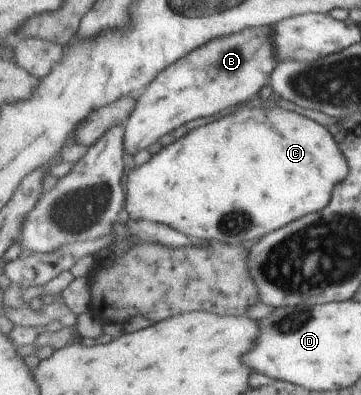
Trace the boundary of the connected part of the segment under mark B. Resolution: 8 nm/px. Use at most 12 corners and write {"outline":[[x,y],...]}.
{"outline":[[275,25],[210,40],[168,66],[125,124],[132,155],[235,110],[280,60]]}

